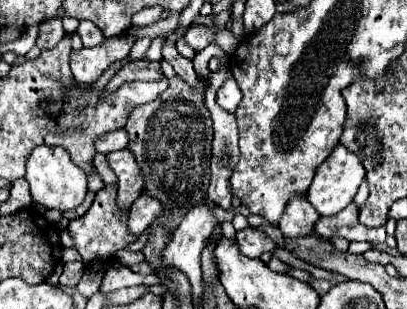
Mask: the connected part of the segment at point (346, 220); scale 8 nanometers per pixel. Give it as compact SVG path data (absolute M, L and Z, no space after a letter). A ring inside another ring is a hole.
M351 203L343 213L337 213L335 217L319 217L315 223L315 233L323 239L331 237L343 237L347 241L367 241L371 245L385 243L385 227L365 227L361 225L357 217L359 209Z

